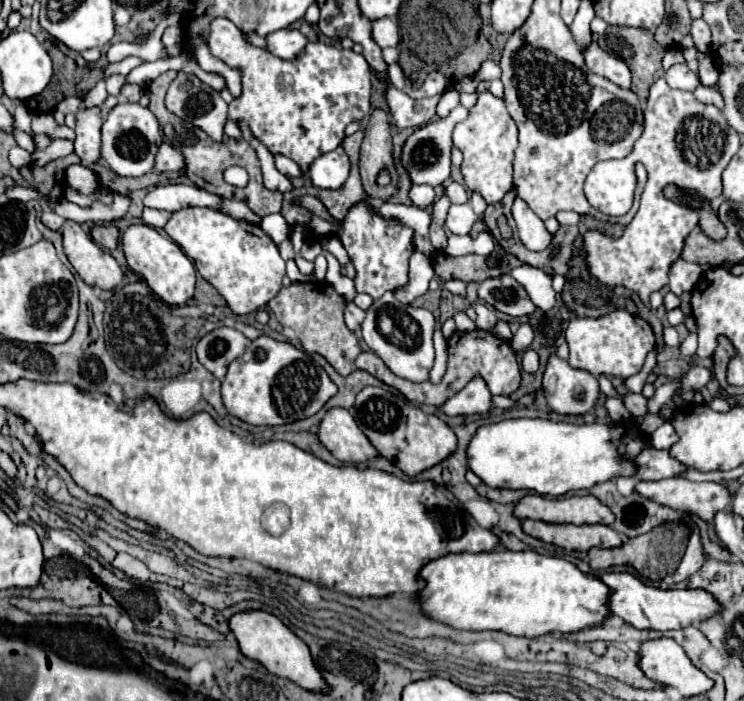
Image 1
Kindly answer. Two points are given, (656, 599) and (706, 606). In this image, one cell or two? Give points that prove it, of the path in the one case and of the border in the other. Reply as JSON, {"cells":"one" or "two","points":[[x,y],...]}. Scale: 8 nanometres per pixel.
{"cells":"one","points":[[679,608]]}

